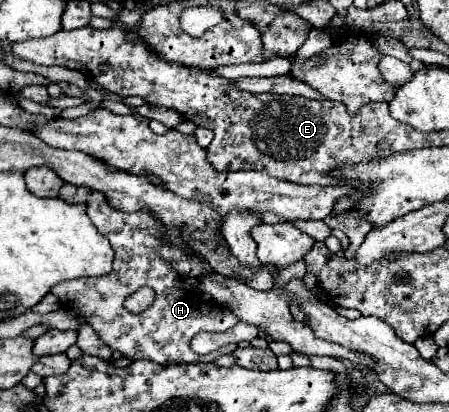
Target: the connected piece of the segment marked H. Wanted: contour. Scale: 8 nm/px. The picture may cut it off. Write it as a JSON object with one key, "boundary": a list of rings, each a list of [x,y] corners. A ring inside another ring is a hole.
{"boundary":[[[62,184],[58,198],[64,202],[82,202],[86,204],[86,214],[92,220],[92,224],[98,228],[100,234],[104,234],[114,250],[114,264],[112,272],[98,278],[76,278],[76,280],[64,280],[56,284],[50,292],[62,302],[66,308],[76,308],[78,314],[84,314],[86,322],[92,324],[92,328],[98,332],[98,336],[112,348],[122,352],[130,360],[152,360],[158,364],[198,364],[198,362],[212,362],[222,354],[232,354],[232,346],[222,346],[220,350],[214,350],[206,356],[196,354],[190,348],[190,340],[198,332],[224,332],[232,328],[238,318],[224,310],[224,306],[216,306],[216,302],[204,302],[200,294],[186,290],[182,286],[182,276],[176,272],[176,268],[162,258],[160,246],[168,244],[172,248],[180,248],[184,252],[192,252],[188,242],[184,242],[178,228],[164,226],[150,210],[142,208],[134,214],[116,210],[108,206],[108,200],[104,194],[92,188],[84,186],[72,186]],[[150,286],[156,292],[156,300],[152,306],[140,314],[132,314],[124,308],[124,298],[132,294],[134,290]]]}

